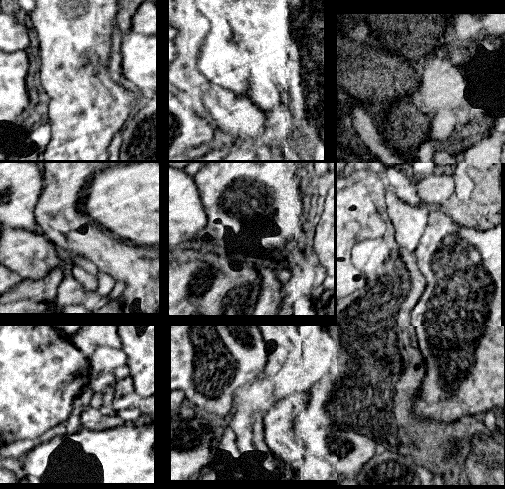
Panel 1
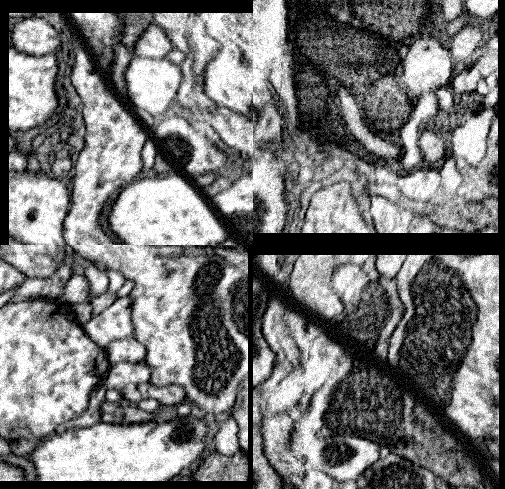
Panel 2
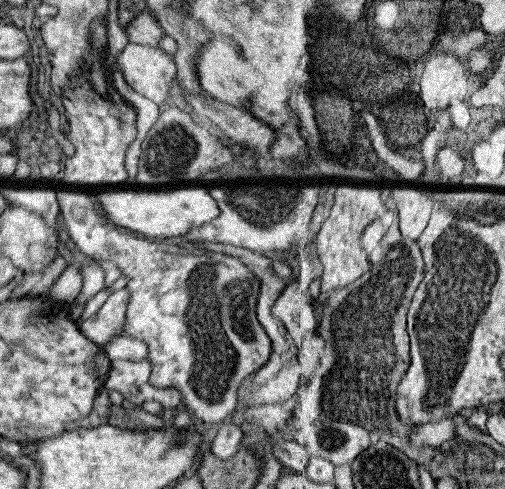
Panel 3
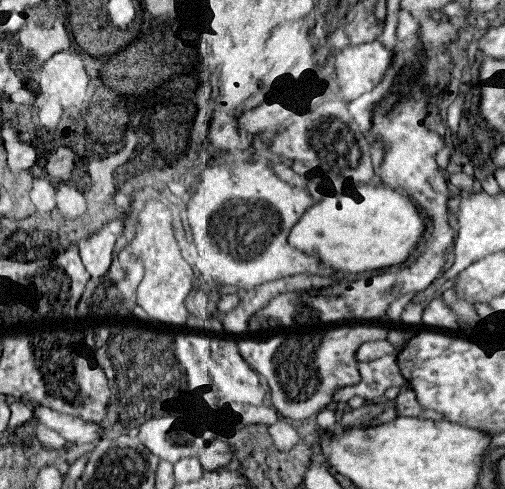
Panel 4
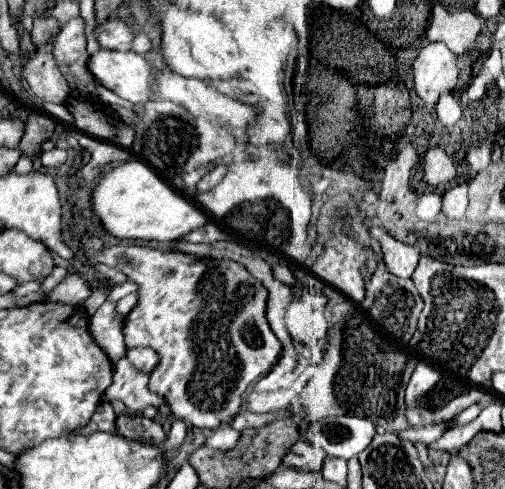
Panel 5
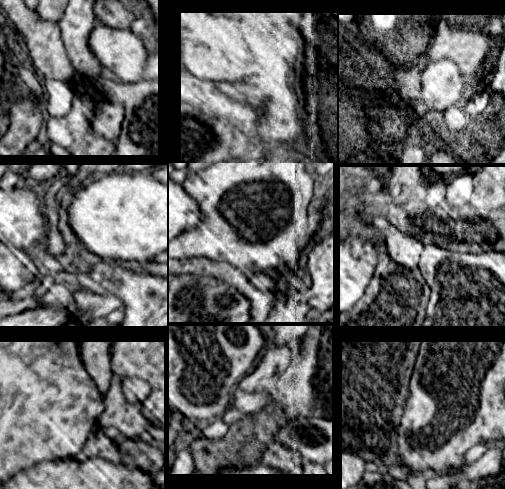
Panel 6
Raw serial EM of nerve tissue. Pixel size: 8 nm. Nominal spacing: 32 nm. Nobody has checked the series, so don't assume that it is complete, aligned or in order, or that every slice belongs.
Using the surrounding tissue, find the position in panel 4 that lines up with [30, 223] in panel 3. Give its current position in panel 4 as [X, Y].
[480, 266]

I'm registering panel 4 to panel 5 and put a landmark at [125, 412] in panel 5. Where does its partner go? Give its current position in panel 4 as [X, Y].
[381, 401]

